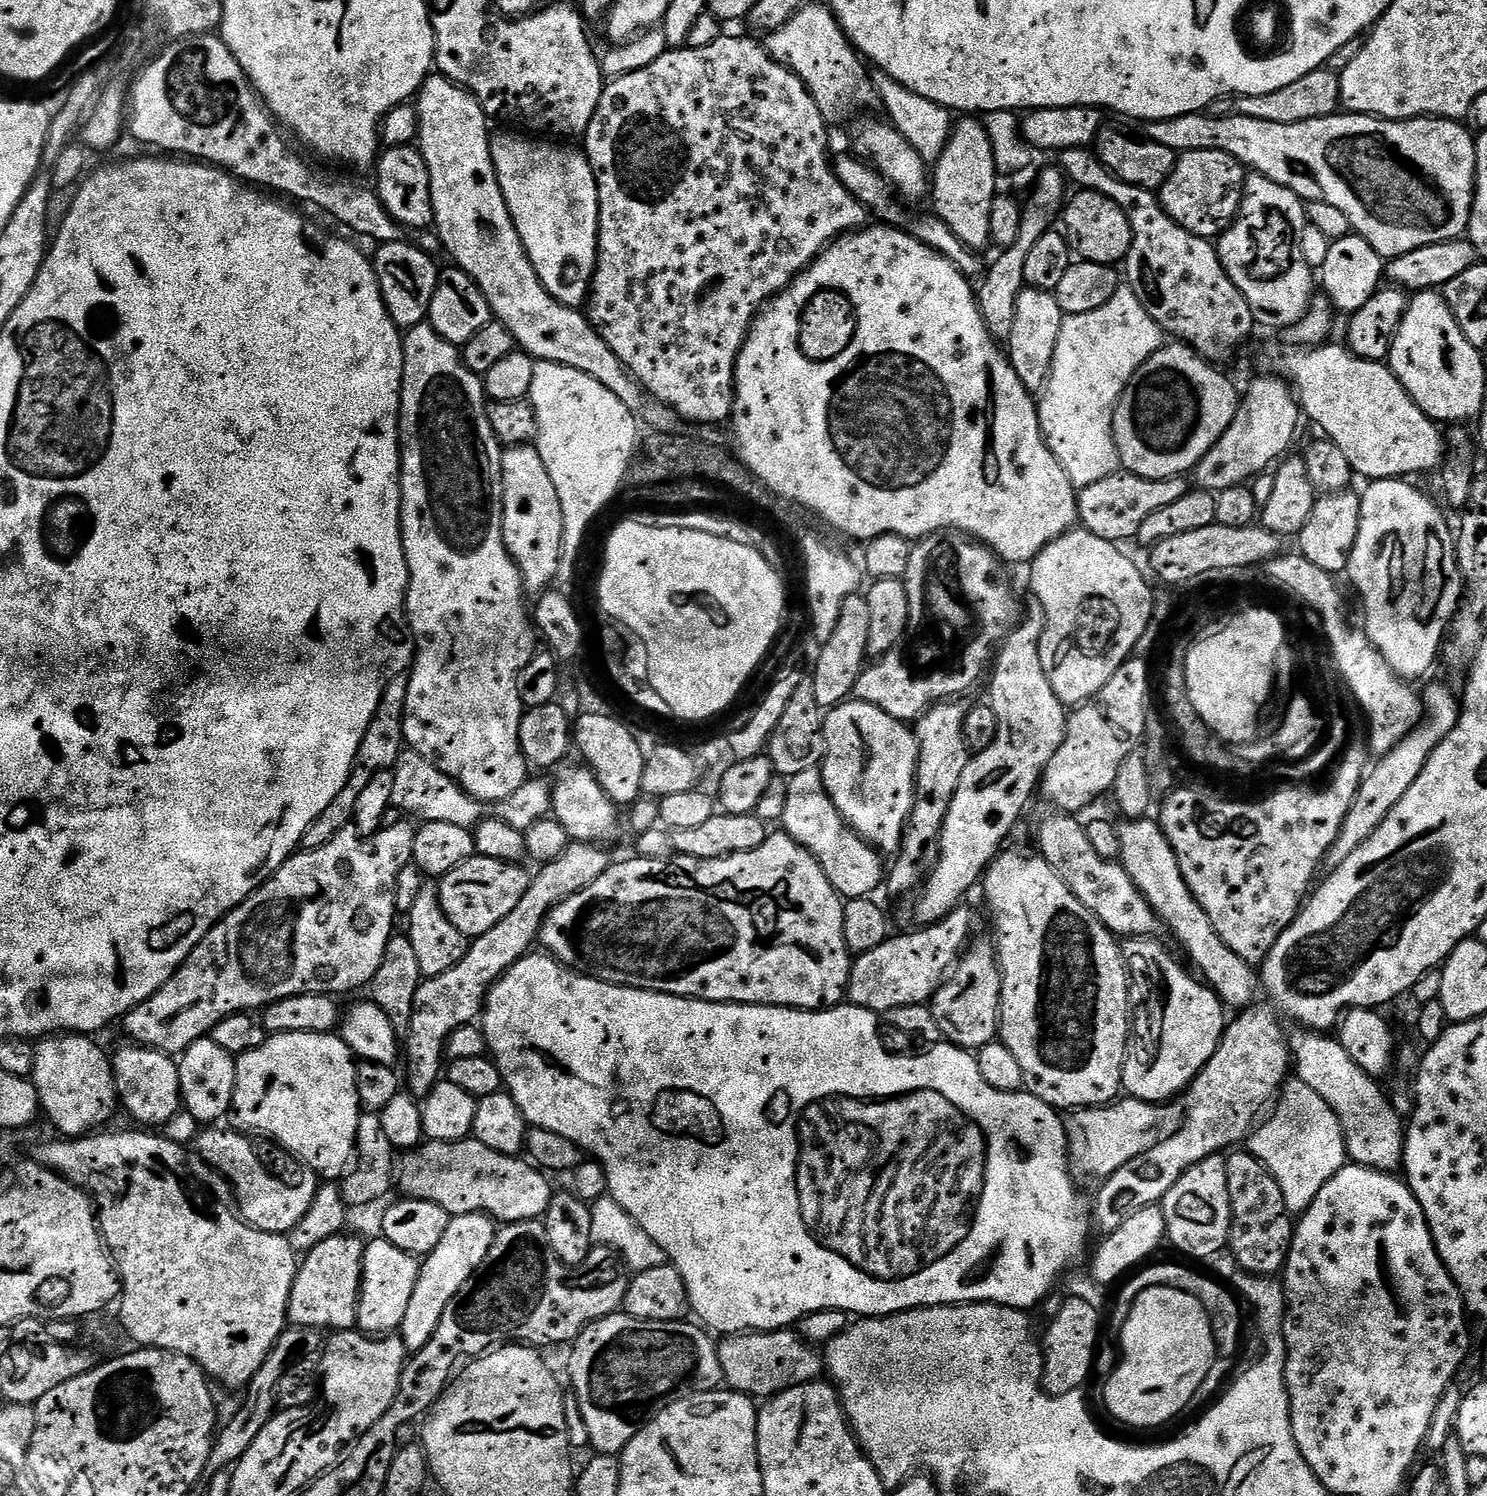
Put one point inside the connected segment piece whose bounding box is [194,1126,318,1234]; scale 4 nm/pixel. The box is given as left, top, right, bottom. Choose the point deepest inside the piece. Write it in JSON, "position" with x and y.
{"position":[270,1201]}

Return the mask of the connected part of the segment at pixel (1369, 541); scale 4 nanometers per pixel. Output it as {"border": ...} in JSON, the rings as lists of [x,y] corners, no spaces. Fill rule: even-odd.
{"border":[[[1397,478],[1394,480],[1373,480],[1367,486],[1368,489],[1360,496],[1360,521],[1358,522],[1358,538],[1352,547],[1352,553],[1348,559],[1346,576],[1352,579],[1352,584],[1356,587],[1356,592],[1360,595],[1360,600],[1364,603],[1364,608],[1368,611],[1368,625],[1366,631],[1368,640],[1372,647],[1380,652],[1381,658],[1396,671],[1397,676],[1408,682],[1416,682],[1419,676],[1424,676],[1432,668],[1432,663],[1437,663],[1442,652],[1444,638],[1448,634],[1448,626],[1452,619],[1456,617],[1457,610],[1460,609],[1460,597],[1462,595],[1462,581],[1460,573],[1456,567],[1456,542],[1453,529],[1448,529],[1448,520],[1440,513],[1440,508],[1424,492],[1419,492],[1414,485],[1408,484],[1407,479]]]}

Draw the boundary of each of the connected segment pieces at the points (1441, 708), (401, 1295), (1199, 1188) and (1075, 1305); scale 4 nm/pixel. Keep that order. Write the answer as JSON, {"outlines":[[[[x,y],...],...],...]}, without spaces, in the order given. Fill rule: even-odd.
{"outlines":[[[[1432,684],[1422,692],[1422,715],[1416,727],[1406,734],[1406,738],[1402,738],[1402,742],[1398,742],[1398,746],[1394,746],[1394,750],[1379,757],[1365,772],[1364,780],[1354,794],[1354,802],[1350,802],[1350,810],[1346,810],[1342,830],[1328,851],[1326,860],[1329,865],[1346,862],[1346,858],[1350,858],[1350,854],[1354,854],[1354,850],[1358,850],[1358,846],[1362,846],[1362,842],[1366,842],[1366,838],[1370,838],[1370,834],[1374,834],[1374,830],[1386,822],[1386,814],[1390,814],[1398,802],[1402,802],[1406,790],[1410,790],[1418,774],[1422,774],[1432,751],[1447,738],[1450,730],[1456,728],[1459,717],[1460,701],[1457,693],[1452,693],[1446,685]]],[[[368,1240],[364,1246],[364,1262],[360,1265],[360,1301],[356,1307],[356,1328],[365,1334],[392,1334],[399,1329],[402,1318],[410,1306],[410,1297],[420,1277],[421,1261],[415,1256],[398,1250],[389,1240]]],[[[1217,1154],[1190,1166],[1162,1201],[1166,1240],[1180,1252],[1204,1260],[1207,1256],[1216,1256],[1228,1247],[1228,1235],[1232,1225],[1232,1207],[1230,1206],[1230,1186],[1226,1178],[1227,1159]]],[[[1076,1296],[1056,1312],[1048,1324],[1048,1333],[1042,1336],[1044,1379],[1042,1387],[1051,1396],[1061,1396],[1083,1389],[1092,1372],[1092,1359],[1096,1356],[1096,1339],[1100,1336],[1100,1316],[1088,1300]]]]}

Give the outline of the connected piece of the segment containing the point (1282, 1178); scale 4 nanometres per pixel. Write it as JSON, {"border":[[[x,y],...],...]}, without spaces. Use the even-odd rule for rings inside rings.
{"border":[[[1292,1082],[1287,1088],[1279,1097],[1276,1113],[1251,1133],[1250,1151],[1266,1165],[1278,1186],[1282,1186],[1282,1198],[1286,1198],[1289,1213],[1302,1214],[1310,1202],[1318,1198],[1318,1190],[1344,1168],[1344,1131],[1334,1110],[1330,1110],[1330,1106],[1326,1106],[1326,1102],[1305,1084]]]}

